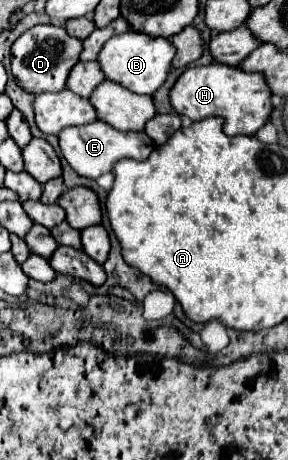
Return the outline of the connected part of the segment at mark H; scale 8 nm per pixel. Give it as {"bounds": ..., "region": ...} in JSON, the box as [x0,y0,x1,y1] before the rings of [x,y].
{"bounds":[170,64,270,134],"region":[[[210,64],[210,66],[190,66],[182,72],[170,90],[170,104],[180,116],[188,116],[198,122],[208,116],[224,118],[224,134],[254,134],[268,122],[270,116],[270,90],[262,74],[248,74],[236,66]]]}

